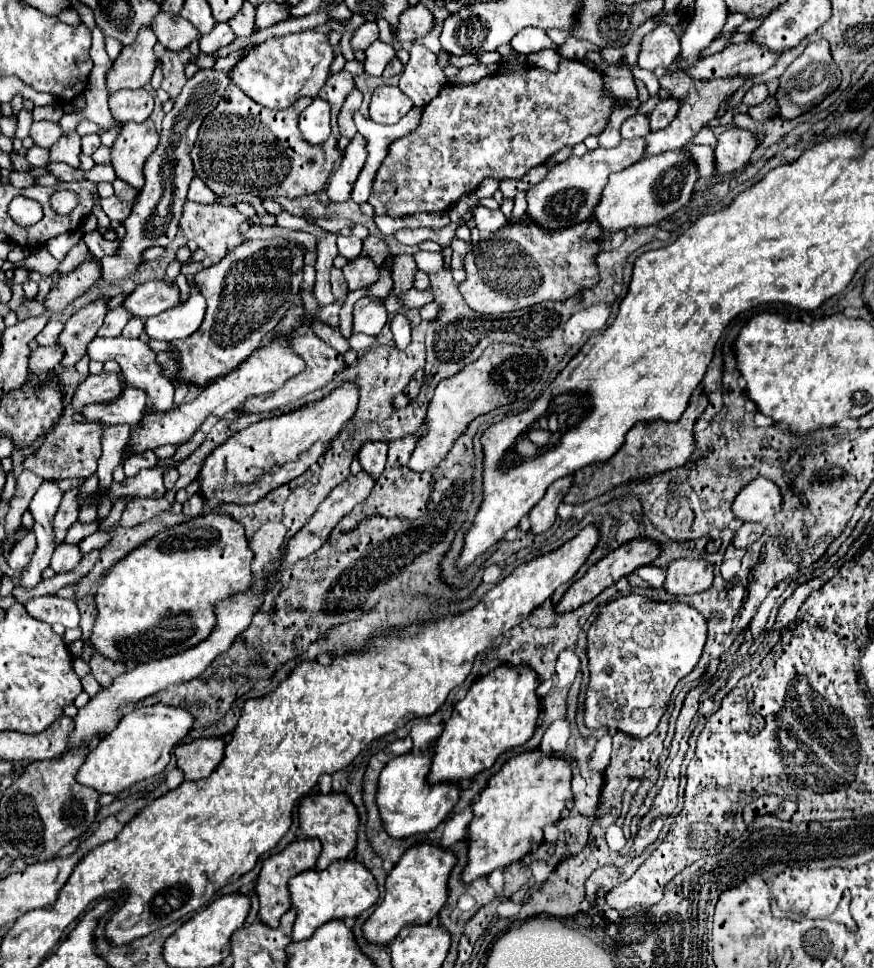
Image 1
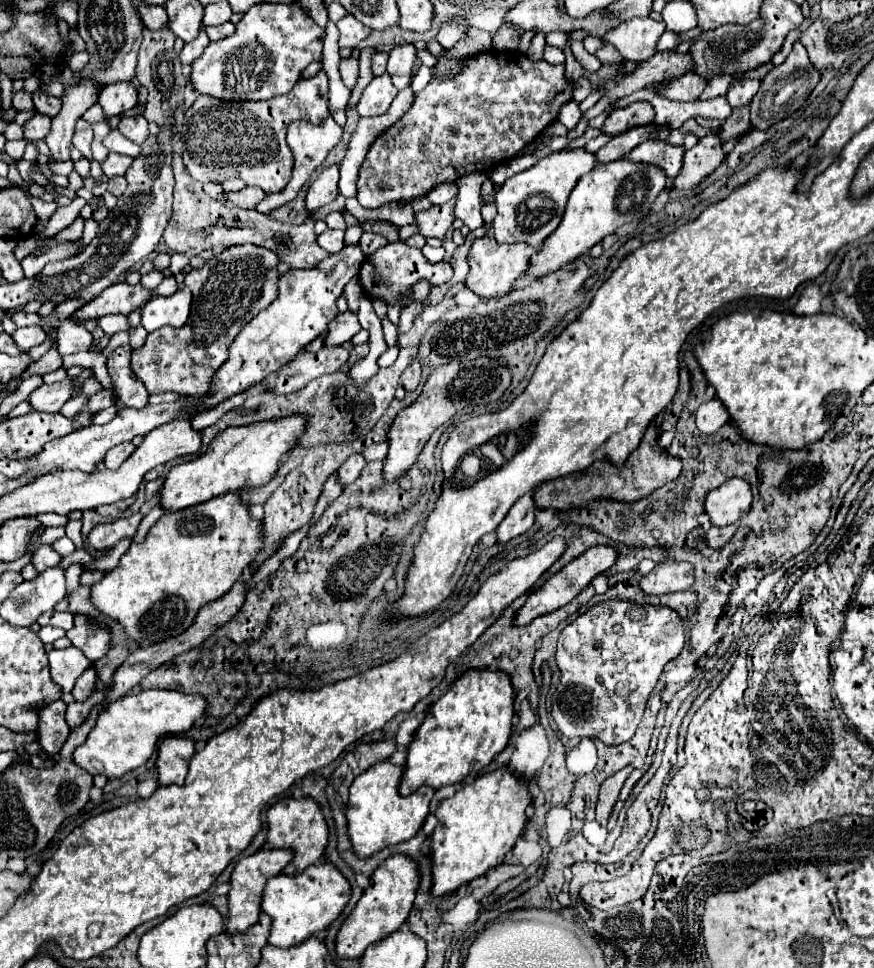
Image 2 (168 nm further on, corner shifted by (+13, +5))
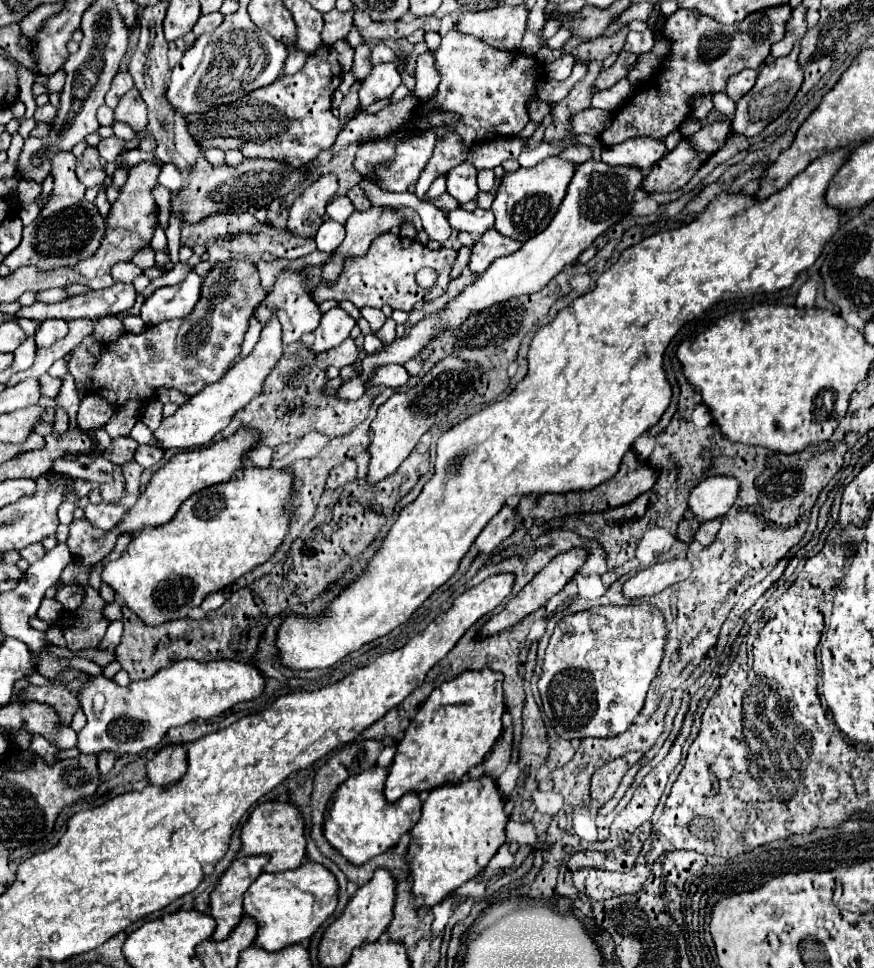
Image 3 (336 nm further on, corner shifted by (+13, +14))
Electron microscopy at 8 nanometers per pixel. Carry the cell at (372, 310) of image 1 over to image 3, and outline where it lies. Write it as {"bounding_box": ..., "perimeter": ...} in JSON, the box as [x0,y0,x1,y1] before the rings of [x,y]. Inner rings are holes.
{"bounding_box":[312,306,356,352],"perimeter":[[[340,306],[332,308],[330,312],[324,314],[320,328],[316,328],[314,332],[316,336],[314,346],[312,346],[314,352],[326,352],[342,344],[354,326],[356,326],[356,320],[348,312],[344,312]]]}

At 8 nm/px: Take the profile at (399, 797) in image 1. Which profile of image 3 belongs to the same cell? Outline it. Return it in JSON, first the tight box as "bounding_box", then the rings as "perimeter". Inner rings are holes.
{"bounding_box":[324,766,422,864],"perimeter":[[[372,766],[370,770],[350,776],[334,792],[332,806],[324,820],[324,836],[352,864],[364,864],[372,856],[378,856],[384,850],[396,846],[402,834],[410,832],[420,818],[422,804],[420,804],[418,792],[408,792],[394,804],[386,800],[384,796],[386,776],[388,776],[386,768]]]}

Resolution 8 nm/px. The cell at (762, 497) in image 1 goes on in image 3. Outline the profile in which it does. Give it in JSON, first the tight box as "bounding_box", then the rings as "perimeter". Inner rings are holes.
{"bounding_box":[688,476,740,520],"perimeter":[[[714,476],[702,480],[692,492],[688,506],[698,520],[722,518],[736,502],[740,494],[740,482],[732,476]]]}

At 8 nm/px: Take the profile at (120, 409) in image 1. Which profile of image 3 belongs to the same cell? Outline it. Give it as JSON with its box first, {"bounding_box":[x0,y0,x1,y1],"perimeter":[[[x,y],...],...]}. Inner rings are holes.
{"bounding_box":[78,394,114,428],"perimeter":[[[88,394],[80,402],[78,410],[78,426],[80,428],[102,428],[114,414],[114,406],[110,406],[106,400],[102,400],[96,394]]]}

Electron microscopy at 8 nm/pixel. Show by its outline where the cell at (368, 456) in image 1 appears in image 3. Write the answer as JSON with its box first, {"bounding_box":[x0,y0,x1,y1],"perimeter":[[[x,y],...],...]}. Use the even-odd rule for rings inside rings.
{"bounding_box":[326,458,356,488],"perimeter":[[[350,458],[350,460],[344,460],[342,464],[338,464],[336,468],[332,468],[332,472],[328,474],[328,480],[326,480],[326,488],[338,488],[350,480],[356,478],[356,462]]]}

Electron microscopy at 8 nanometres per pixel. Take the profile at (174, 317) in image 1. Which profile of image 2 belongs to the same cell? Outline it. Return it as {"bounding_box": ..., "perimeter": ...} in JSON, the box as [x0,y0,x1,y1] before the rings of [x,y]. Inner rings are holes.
{"bounding_box":[142,287,192,331],"perimeter":[[[188,287],[178,289],[170,297],[152,297],[142,311],[142,327],[146,331],[156,331],[164,325],[182,327],[188,321],[192,305],[192,293]]]}

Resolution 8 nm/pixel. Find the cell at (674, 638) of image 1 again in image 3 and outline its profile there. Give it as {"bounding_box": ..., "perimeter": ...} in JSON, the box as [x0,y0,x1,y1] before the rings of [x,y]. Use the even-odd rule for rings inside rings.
{"bounding_box":[538,604,668,740],"perimeter":[[[626,604],[626,606],[600,606],[584,612],[564,616],[550,638],[546,648],[542,676],[538,690],[542,696],[542,710],[548,724],[558,736],[566,740],[574,738],[610,738],[626,732],[638,712],[642,710],[650,682],[656,678],[664,658],[664,646],[668,640],[668,628],[660,608],[650,604]]]}

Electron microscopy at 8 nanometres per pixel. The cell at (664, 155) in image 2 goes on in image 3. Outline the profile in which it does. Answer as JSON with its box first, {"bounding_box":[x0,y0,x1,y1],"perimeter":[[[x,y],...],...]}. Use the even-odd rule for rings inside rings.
{"bounding_box":[600,4,790,170],"perimeter":[[[780,4],[760,12],[752,12],[752,16],[746,16],[742,22],[736,24],[722,24],[702,12],[684,8],[680,8],[676,16],[666,18],[662,26],[662,36],[672,40],[672,50],[662,62],[662,68],[654,74],[652,88],[650,82],[640,86],[640,104],[632,104],[632,108],[622,108],[616,114],[616,120],[612,120],[612,126],[600,134],[600,140],[604,142],[602,160],[612,166],[624,164],[650,170],[650,166],[654,166],[668,154],[668,148],[662,140],[670,132],[678,130],[680,122],[692,110],[692,100],[708,92],[716,94],[724,90],[728,76],[738,74],[744,68],[758,70],[758,66],[770,54],[770,46],[784,38],[790,14],[790,4]]]}

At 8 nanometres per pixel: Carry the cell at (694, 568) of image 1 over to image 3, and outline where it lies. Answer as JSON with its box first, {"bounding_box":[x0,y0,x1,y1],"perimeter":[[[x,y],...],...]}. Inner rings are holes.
{"bounding_box":[624,558,692,598],"perimeter":[[[672,558],[666,562],[656,562],[638,574],[634,574],[626,584],[624,584],[624,594],[626,598],[642,598],[642,596],[652,596],[662,592],[664,588],[682,582],[690,576],[692,564],[686,558]]]}

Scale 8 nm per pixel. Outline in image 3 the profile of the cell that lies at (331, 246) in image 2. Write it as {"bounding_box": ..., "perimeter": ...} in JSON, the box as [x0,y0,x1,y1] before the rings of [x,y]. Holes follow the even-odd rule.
{"bounding_box":[314,220,344,254],"perimeter":[[[326,220],[326,222],[322,222],[322,226],[320,226],[320,230],[316,232],[314,240],[316,240],[318,250],[330,254],[330,252],[334,252],[334,250],[342,244],[342,240],[344,240],[344,226],[338,224],[338,222],[334,222],[334,220]]]}

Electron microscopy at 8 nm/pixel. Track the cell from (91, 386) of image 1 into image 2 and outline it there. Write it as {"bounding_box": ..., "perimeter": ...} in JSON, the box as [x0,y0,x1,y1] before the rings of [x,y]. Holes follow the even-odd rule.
{"bounding_box":[28,377,72,413],"perimeter":[[[70,377],[64,379],[62,383],[52,383],[52,385],[42,385],[36,391],[30,393],[28,403],[32,405],[32,409],[36,411],[50,411],[56,413],[60,411],[60,407],[70,399],[72,387],[70,387]]]}

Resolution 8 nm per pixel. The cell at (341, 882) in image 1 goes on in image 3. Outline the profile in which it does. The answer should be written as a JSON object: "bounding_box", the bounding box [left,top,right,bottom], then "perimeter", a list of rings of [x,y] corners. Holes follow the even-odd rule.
{"bounding_box":[244,860,338,952],"perimeter":[[[304,860],[300,868],[268,874],[262,872],[256,882],[244,894],[244,912],[258,922],[256,944],[268,952],[278,952],[290,944],[310,938],[320,924],[336,910],[338,906],[338,880],[322,864]]]}

